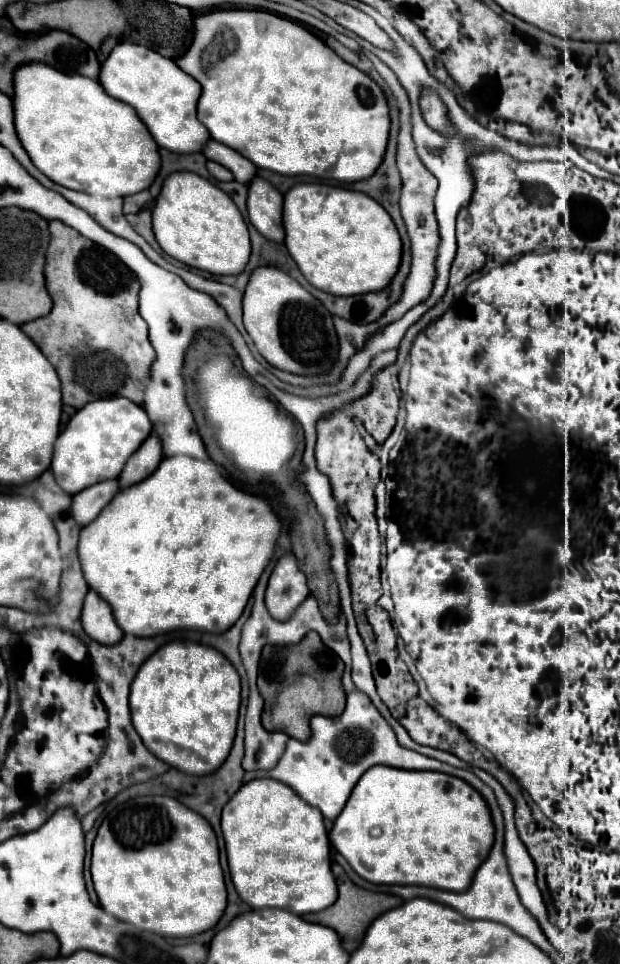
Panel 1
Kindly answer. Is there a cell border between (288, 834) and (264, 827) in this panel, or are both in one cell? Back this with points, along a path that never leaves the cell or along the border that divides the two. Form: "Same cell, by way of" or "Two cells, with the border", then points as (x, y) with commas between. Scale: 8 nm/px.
Same cell, by way of (276, 834)

